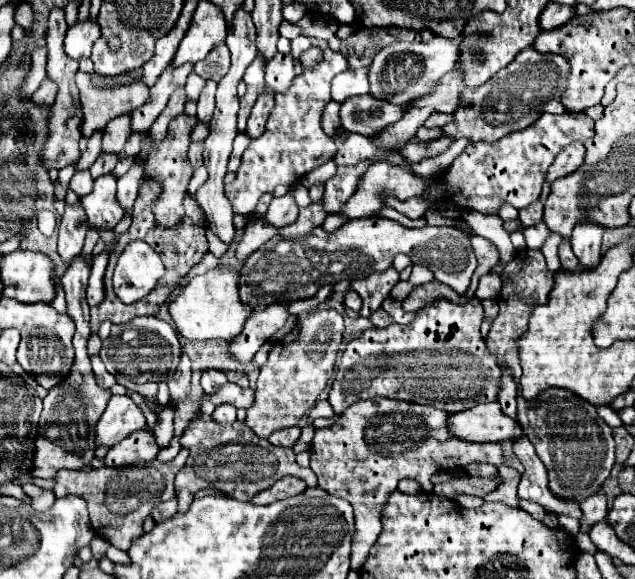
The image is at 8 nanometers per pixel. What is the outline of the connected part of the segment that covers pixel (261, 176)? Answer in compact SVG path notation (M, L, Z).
M292 40L292 52L304 52L310 46L320 46L324 50L324 60L316 68L304 70L302 76L294 78L286 92L276 94L276 106L270 112L264 134L250 142L248 150L242 154L242 164L238 168L236 180L232 184L226 184L226 194L236 214L252 214L262 194L274 192L278 184L298 182L306 172L328 162L336 154L334 140L322 132L320 116L324 106L330 102L330 82L336 74L348 68L348 60L342 52L330 50L326 40Z

